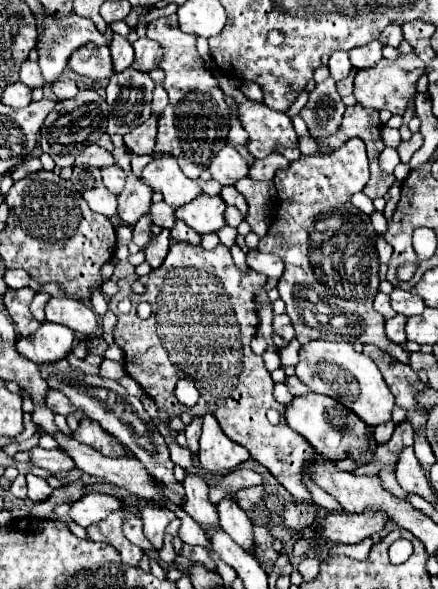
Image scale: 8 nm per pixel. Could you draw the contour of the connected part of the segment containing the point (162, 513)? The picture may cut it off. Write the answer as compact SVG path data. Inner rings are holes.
M146 504L140 510L140 518L144 522L144 534L154 544L154 548L160 550L162 548L162 540L164 540L164 530L176 518L176 514L172 510L168 510L168 508L164 508L164 506Z

